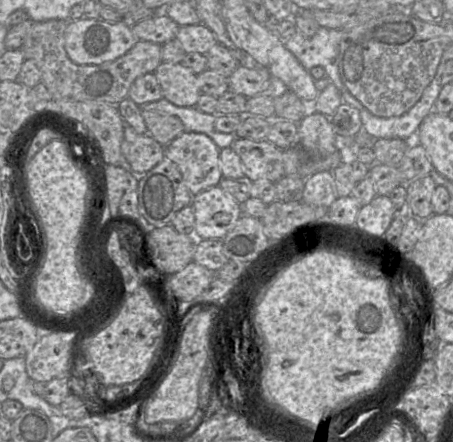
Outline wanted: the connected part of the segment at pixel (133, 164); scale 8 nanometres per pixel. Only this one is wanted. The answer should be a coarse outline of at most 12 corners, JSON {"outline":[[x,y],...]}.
{"outline":[[125,123],[121,146],[130,171],[142,175],[165,148]]}

